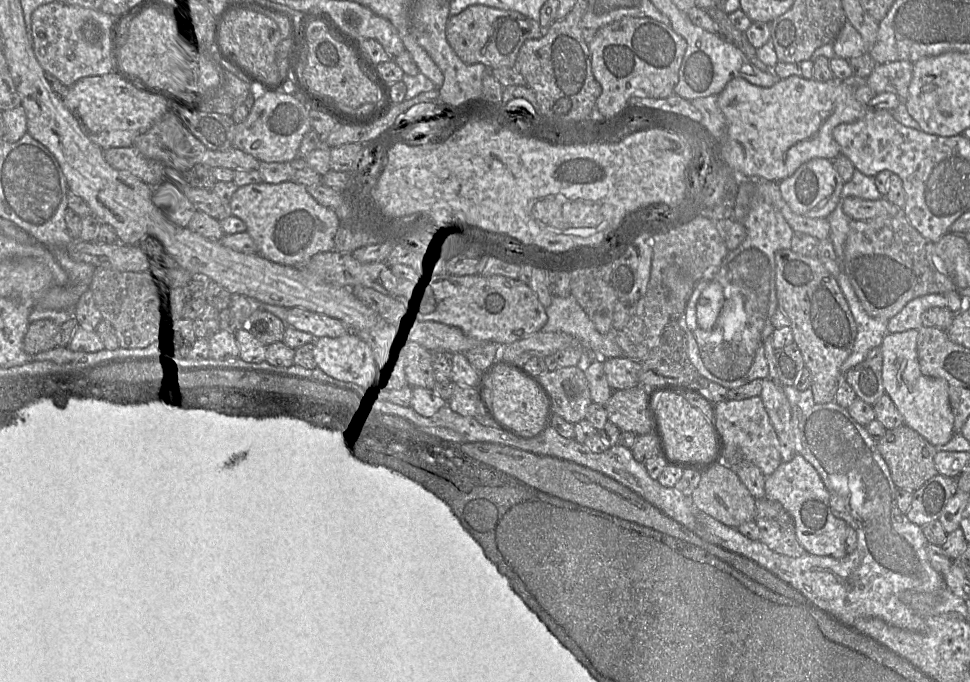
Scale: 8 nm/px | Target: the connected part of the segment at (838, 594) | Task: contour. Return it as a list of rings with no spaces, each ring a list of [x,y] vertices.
[[[782,385],[782,387],[791,407],[796,451],[819,473],[829,493],[833,515],[844,520],[855,530],[857,535],[855,550],[843,558],[809,553],[790,557],[772,551],[759,540],[747,538],[736,528],[724,525],[697,508],[696,521],[700,523],[700,538],[754,561],[799,591],[806,602],[847,626],[851,627],[857,619],[874,617],[898,628],[922,629],[922,619],[901,601],[901,593],[905,591],[932,593],[945,588],[946,584],[943,576],[934,570],[929,562],[926,552],[928,542],[922,528],[910,522],[897,507],[896,486],[888,465],[878,451],[877,441],[869,435],[866,426],[857,423],[848,410],[835,401],[818,404],[814,401],[812,388],[800,391],[794,386]]]

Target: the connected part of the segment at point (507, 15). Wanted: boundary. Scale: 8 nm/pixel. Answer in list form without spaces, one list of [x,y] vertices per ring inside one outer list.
[[[471,5],[450,16],[446,23],[446,39],[455,54],[466,64],[484,64],[488,69],[513,68],[518,52],[527,39],[539,39],[544,28],[539,22],[517,11],[485,5]]]

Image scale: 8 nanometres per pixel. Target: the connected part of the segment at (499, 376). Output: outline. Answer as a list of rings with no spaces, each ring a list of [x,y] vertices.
[[[511,365],[500,366],[495,370],[494,397],[491,404],[501,422],[522,434],[537,432],[544,422],[547,409],[547,399],[536,384]]]

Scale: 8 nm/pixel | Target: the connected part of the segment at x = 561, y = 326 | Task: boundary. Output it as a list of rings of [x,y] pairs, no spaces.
[[[572,295],[565,298],[553,296],[546,314],[547,322],[541,331],[563,332],[577,338],[586,351],[586,362],[590,361],[590,356],[602,359],[622,357],[617,332],[612,328],[606,334],[599,333]]]

